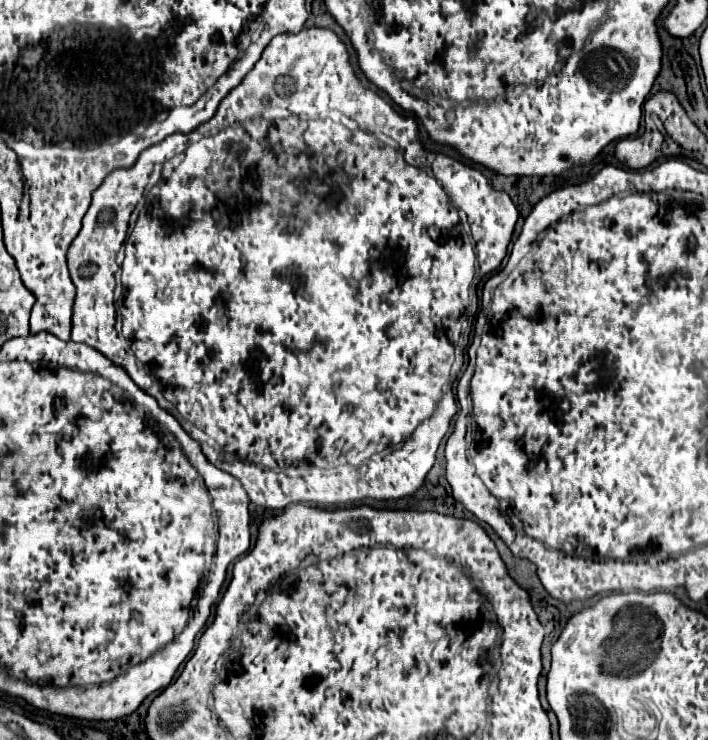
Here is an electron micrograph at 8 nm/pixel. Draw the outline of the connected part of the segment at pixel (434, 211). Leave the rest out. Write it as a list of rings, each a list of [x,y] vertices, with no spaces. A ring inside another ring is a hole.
[[[304,28],[304,30],[300,30],[298,34],[284,32],[284,34],[276,36],[276,38],[272,40],[272,44],[268,44],[268,48],[264,50],[264,56],[256,62],[252,70],[246,75],[246,78],[244,78],[242,82],[221,101],[216,116],[212,118],[210,130],[212,130],[212,136],[202,136],[202,138],[200,138],[198,142],[194,142],[194,144],[188,144],[188,134],[172,134],[172,136],[168,136],[164,142],[156,144],[156,148],[146,148],[146,150],[138,156],[138,160],[136,160],[136,164],[134,164],[132,168],[112,172],[112,174],[100,184],[100,188],[92,194],[92,204],[90,204],[90,208],[88,208],[84,220],[82,220],[80,236],[76,236],[76,240],[72,242],[72,248],[70,248],[70,252],[68,252],[68,268],[70,268],[72,282],[74,282],[74,286],[76,286],[74,314],[72,314],[72,340],[74,340],[74,342],[88,344],[88,346],[96,348],[98,352],[102,352],[102,354],[104,354],[106,358],[110,358],[112,362],[124,366],[126,372],[130,374],[130,378],[132,378],[132,380],[134,380],[146,394],[154,396],[154,398],[158,400],[158,404],[160,404],[164,410],[168,410],[168,412],[180,416],[180,420],[182,420],[184,426],[186,426],[186,422],[188,422],[188,424],[194,426],[198,432],[202,432],[204,438],[200,438],[200,436],[194,436],[194,438],[200,442],[200,448],[202,448],[204,456],[208,458],[208,462],[214,464],[216,468],[220,468],[220,470],[232,474],[234,478],[238,478],[238,480],[242,482],[242,486],[244,486],[244,490],[246,490],[250,502],[254,502],[254,504],[258,504],[258,506],[262,506],[262,508],[284,510],[288,504],[294,504],[294,502],[314,502],[314,504],[318,504],[318,506],[348,506],[348,504],[360,502],[360,500],[364,500],[364,498],[372,498],[372,500],[400,500],[400,498],[412,496],[412,494],[422,486],[426,474],[428,474],[430,468],[434,466],[436,450],[438,450],[442,438],[446,436],[446,432],[448,432],[448,428],[450,428],[452,416],[458,412],[456,400],[454,400],[454,396],[452,396],[453,392],[450,392],[448,388],[444,388],[444,392],[442,392],[442,386],[444,386],[444,384],[448,382],[448,378],[450,378],[448,364],[452,364],[452,348],[456,348],[456,342],[458,342],[458,336],[460,336],[460,330],[462,330],[464,312],[466,312],[466,306],[468,306],[468,294],[475,294],[468,293],[468,290],[470,290],[470,284],[472,284],[472,278],[474,278],[474,272],[476,272],[476,252],[474,252],[474,246],[470,244],[470,236],[464,232],[464,228],[462,228],[462,224],[460,224],[458,213],[459,216],[468,216],[468,222],[470,226],[472,226],[472,238],[475,243],[478,260],[478,272],[473,282],[479,282],[484,276],[492,274],[496,268],[500,268],[500,264],[502,264],[502,260],[504,260],[504,256],[506,256],[506,248],[508,248],[508,244],[510,244],[510,238],[512,238],[512,232],[514,232],[514,224],[516,224],[516,220],[518,220],[518,210],[516,210],[512,198],[510,198],[506,192],[492,188],[492,184],[488,182],[488,178],[486,178],[478,168],[468,166],[468,164],[462,164],[462,162],[458,162],[458,160],[454,160],[454,158],[450,158],[450,156],[446,156],[446,154],[440,154],[440,152],[428,152],[428,150],[424,148],[422,140],[420,140],[420,130],[418,130],[416,120],[410,118],[410,116],[398,114],[398,112],[396,112],[384,98],[380,98],[374,90],[362,86],[362,82],[358,80],[358,76],[354,76],[354,68],[352,68],[352,64],[350,64],[350,54],[348,54],[348,50],[346,50],[346,44],[344,44],[344,42],[330,30],[330,28]],[[274,106],[286,108],[288,112],[292,112],[292,114],[296,114],[296,116],[312,116],[312,118],[298,118],[298,120],[276,118],[276,120],[268,120],[268,122],[258,120],[256,124],[258,124],[258,126],[264,126],[264,128],[262,128],[264,138],[252,138],[252,136],[248,134],[248,128],[246,128],[248,124],[240,124],[240,122],[252,120],[252,118],[260,118],[262,112],[264,112],[264,108],[274,108]],[[254,144],[258,144],[258,146],[262,144],[266,150],[270,150],[270,152],[276,156],[276,164],[278,164],[278,172],[276,172],[276,174],[270,172],[268,176],[262,176],[262,170],[254,170],[252,166],[248,166],[252,160],[244,158],[244,152],[250,150]],[[422,168],[428,170],[432,176],[428,176]],[[144,192],[148,192],[148,194],[146,194],[146,200],[144,200],[144,208],[142,208],[142,212],[138,214],[138,220],[136,220],[136,224],[134,224],[134,230],[132,230],[130,236],[128,236],[128,242],[126,242],[126,258],[124,258],[124,264],[122,264],[124,302],[122,302],[120,314],[122,314],[122,334],[124,334],[124,338],[130,342],[130,344],[128,344],[128,342],[124,342],[124,338],[116,332],[115,328],[117,311],[112,296],[114,296],[116,287],[114,275],[120,269],[120,266],[116,264],[116,254],[118,254],[120,246],[122,246],[124,240],[126,240],[132,212],[134,212],[134,208],[138,206],[138,202],[144,198]],[[366,230],[370,230],[370,232],[376,230],[376,232],[380,232],[380,234],[386,234],[386,238],[396,238],[396,240],[388,240],[388,242],[386,242],[386,238],[380,238],[380,236],[378,236],[378,238],[376,238],[376,236],[372,238],[372,234],[368,236]],[[136,358],[138,358],[140,364],[146,366],[146,370],[148,370],[150,374],[144,372],[144,368],[140,368],[140,364],[136,364]],[[422,364],[432,364],[432,368],[426,368],[426,372],[424,372]]]

